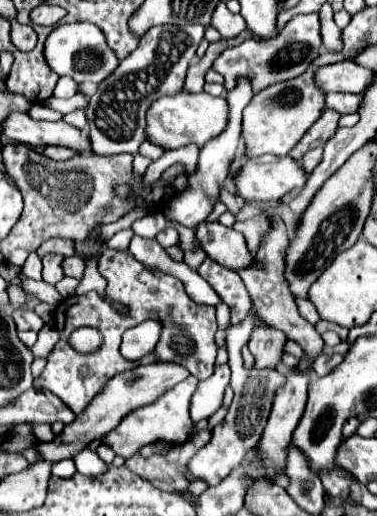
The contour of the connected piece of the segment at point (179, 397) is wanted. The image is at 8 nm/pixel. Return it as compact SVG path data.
M188 376L184 382L180 382L172 390L168 390L162 398L158 398L154 404L142 406L142 408L134 410L132 414L128 414L116 426L116 430L112 430L110 434L106 434L102 438L102 442L108 444L122 458L130 458L142 446L146 446L150 442L156 442L156 440L166 440L166 442L182 444L184 440L188 440L188 436L190 436L190 432L194 428L194 422L192 422L192 418L188 414L188 406L190 406L190 398L192 398L196 386L198 386L198 380L192 378L192 376Z

